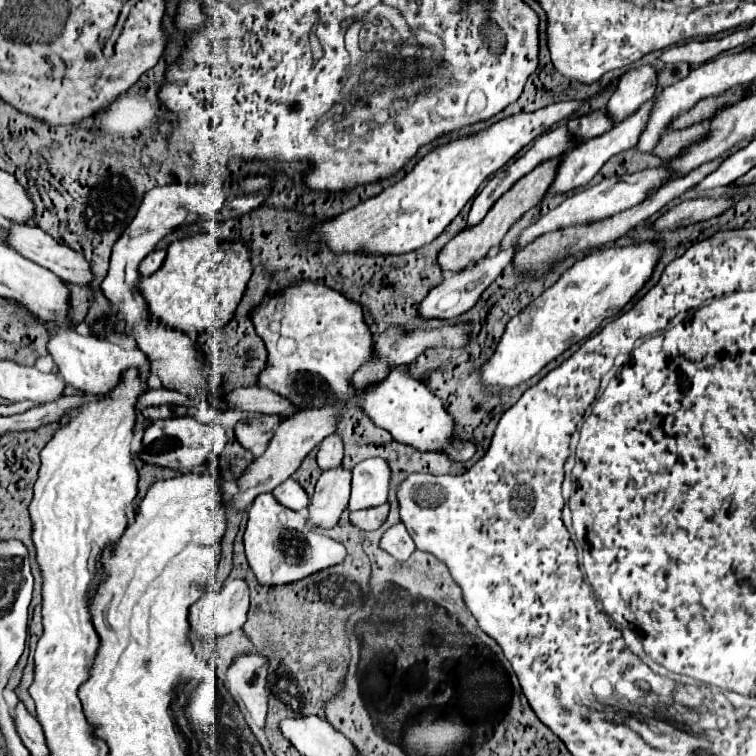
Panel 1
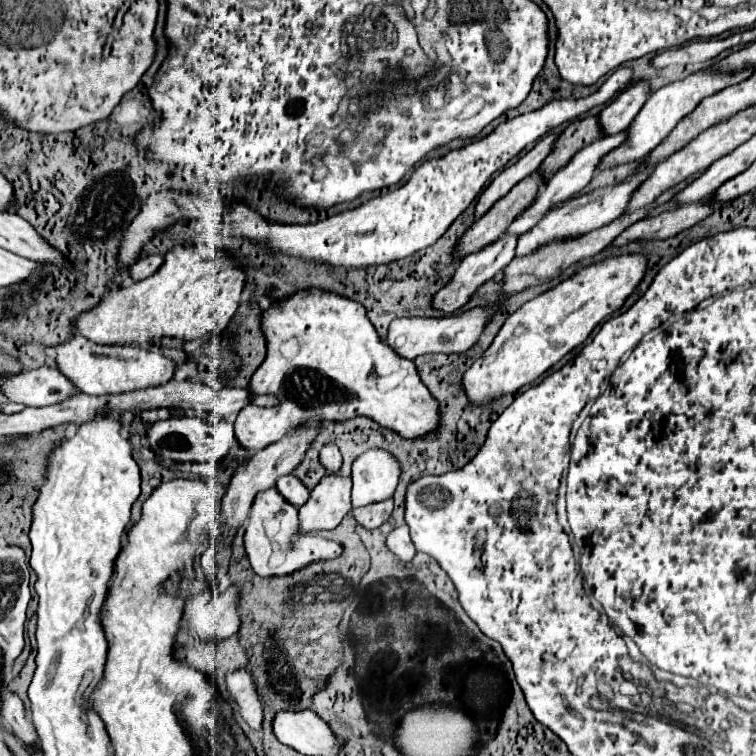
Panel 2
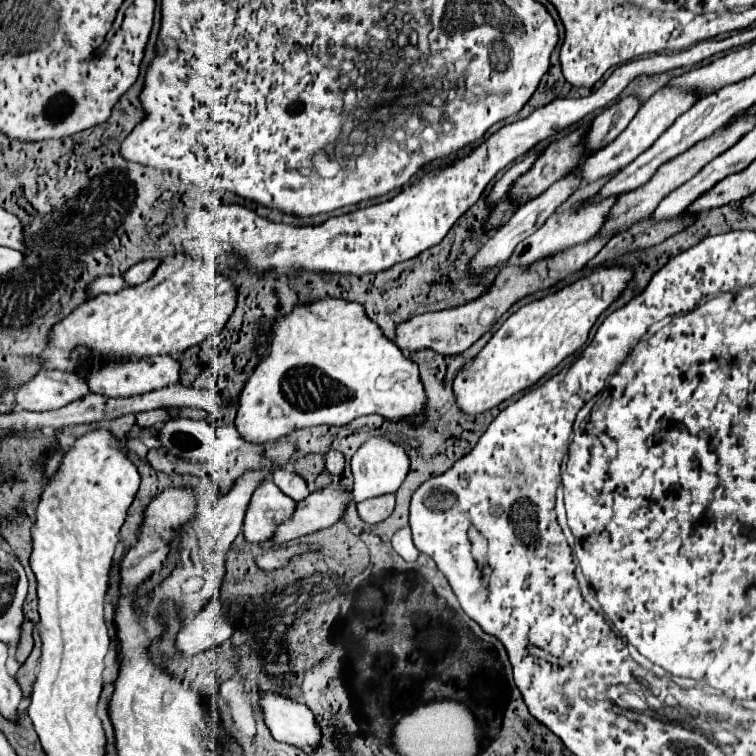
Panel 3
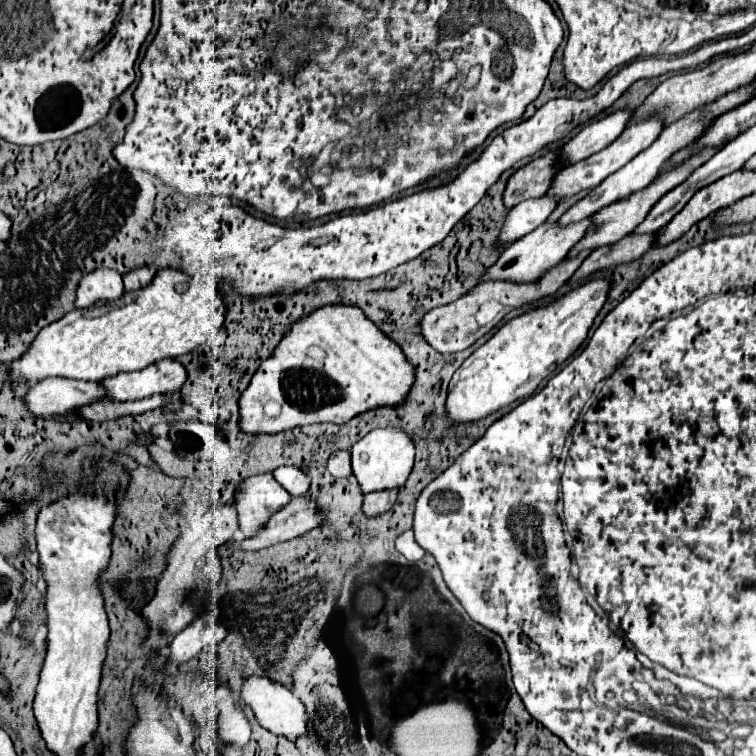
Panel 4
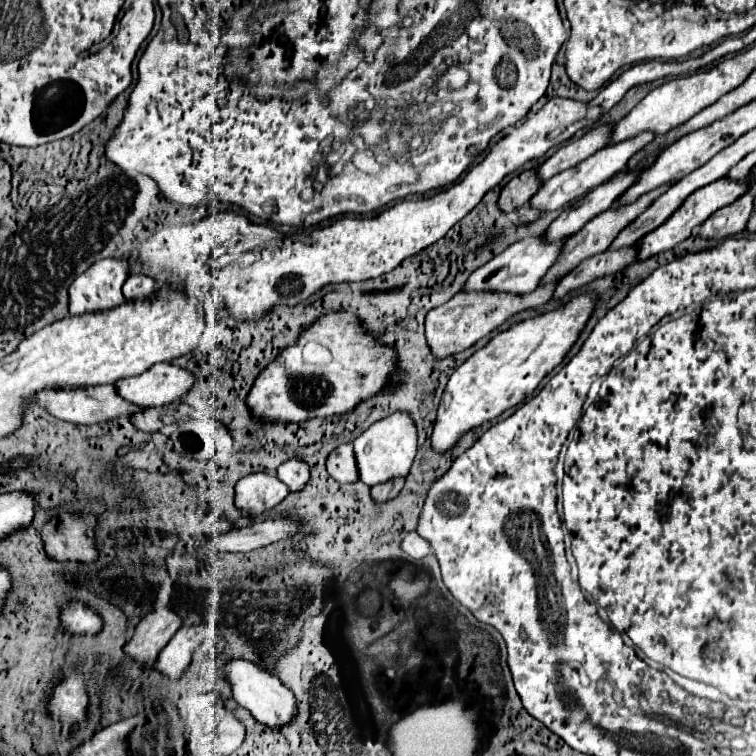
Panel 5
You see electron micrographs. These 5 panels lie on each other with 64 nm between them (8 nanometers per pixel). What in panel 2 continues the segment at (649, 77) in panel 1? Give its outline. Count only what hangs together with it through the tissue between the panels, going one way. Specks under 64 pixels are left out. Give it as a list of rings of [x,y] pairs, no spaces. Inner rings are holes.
[[[638,82],[628,86],[622,94],[618,94],[612,102],[604,106],[604,110],[598,116],[600,130],[604,136],[614,136],[628,128],[628,124],[634,120],[634,116],[644,106],[644,100],[648,100],[650,88],[646,82]]]

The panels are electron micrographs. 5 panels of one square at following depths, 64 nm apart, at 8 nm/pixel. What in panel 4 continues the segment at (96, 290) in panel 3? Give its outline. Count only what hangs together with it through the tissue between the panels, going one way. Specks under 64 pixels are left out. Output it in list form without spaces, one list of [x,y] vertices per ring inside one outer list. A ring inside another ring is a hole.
[[[96,268],[80,278],[76,288],[76,308],[90,308],[98,302],[114,302],[122,298],[122,274],[114,268]]]

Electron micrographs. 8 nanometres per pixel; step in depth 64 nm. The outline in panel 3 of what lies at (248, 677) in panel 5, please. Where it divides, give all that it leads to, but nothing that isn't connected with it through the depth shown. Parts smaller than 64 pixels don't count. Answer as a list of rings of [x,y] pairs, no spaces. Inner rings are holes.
[[[262,692],[258,708],[270,734],[298,748],[316,748],[320,730],[306,704],[300,704],[280,692]]]

